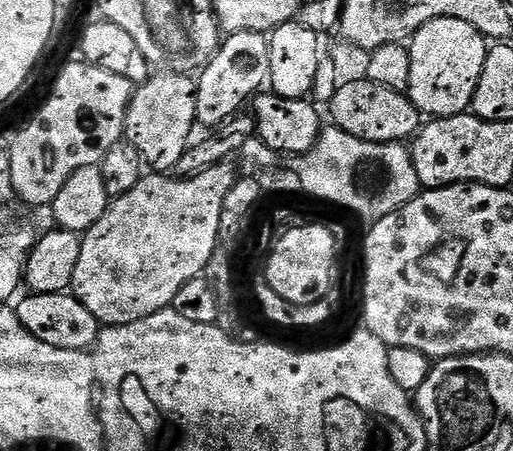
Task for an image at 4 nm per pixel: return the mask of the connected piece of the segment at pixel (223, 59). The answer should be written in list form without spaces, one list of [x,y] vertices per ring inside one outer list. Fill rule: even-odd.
[[[241,31],[229,34],[219,46],[217,53],[208,66],[204,67],[196,81],[197,119],[201,126],[217,128],[230,121],[245,102],[246,104],[269,82],[271,61],[269,55],[269,38],[258,31]]]

